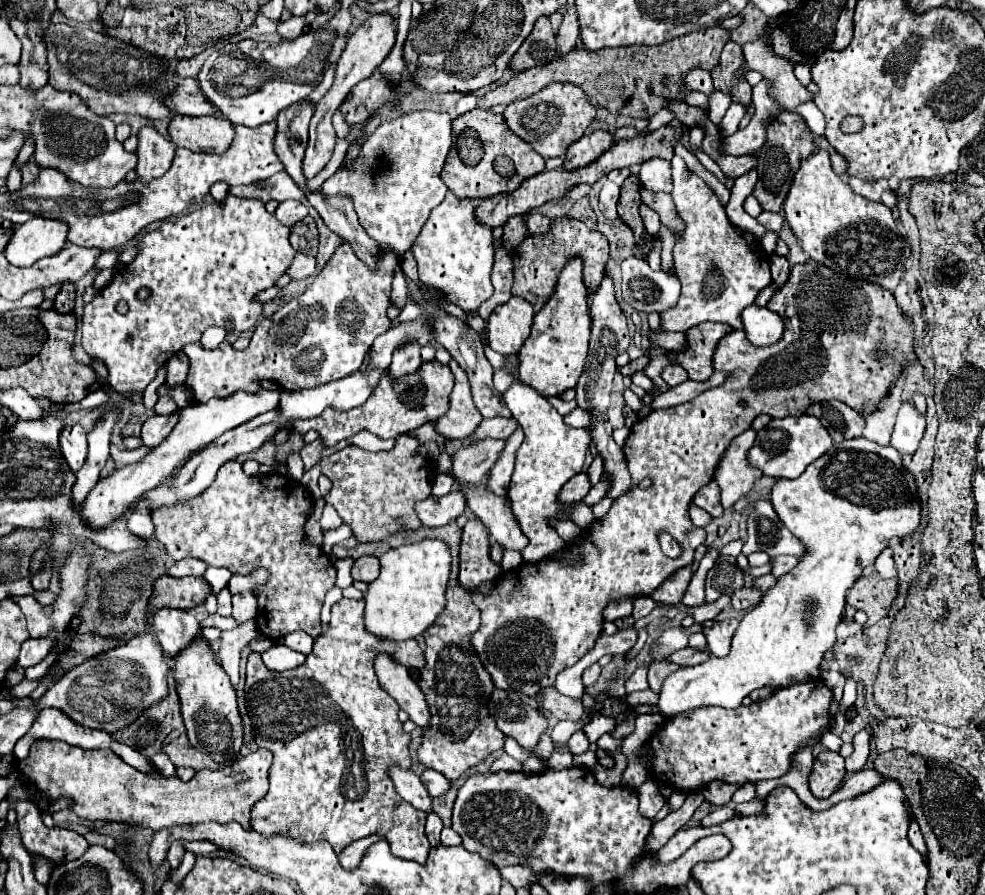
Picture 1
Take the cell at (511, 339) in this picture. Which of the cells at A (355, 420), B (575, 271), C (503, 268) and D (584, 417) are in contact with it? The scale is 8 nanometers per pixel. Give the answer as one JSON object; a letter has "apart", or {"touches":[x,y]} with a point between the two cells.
{"A":"apart","B":{"touches":[529,333]},"C":{"touches":[495,307]},"D":"apart"}

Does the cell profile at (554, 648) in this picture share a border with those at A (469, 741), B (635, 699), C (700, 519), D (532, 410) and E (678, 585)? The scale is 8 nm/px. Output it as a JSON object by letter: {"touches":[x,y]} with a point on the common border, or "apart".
{"A":{"touches":[474,646]},"B":"apart","C":{"touches":[691,520]},"D":{"touches":[534,562]},"E":{"touches":[659,585]}}

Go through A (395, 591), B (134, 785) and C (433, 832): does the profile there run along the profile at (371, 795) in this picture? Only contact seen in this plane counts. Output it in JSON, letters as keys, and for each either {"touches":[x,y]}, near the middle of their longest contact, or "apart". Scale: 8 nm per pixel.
{"A":{"touches":[380,638]},"B":{"touches":[269,784]},"C":{"touches":[425,833]}}

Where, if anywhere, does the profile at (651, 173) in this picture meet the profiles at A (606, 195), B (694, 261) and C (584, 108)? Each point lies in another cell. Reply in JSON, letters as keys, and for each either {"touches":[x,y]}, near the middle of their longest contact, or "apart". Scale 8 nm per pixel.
{"A":"apart","B":{"touches":[671,176]},"C":"apart"}

